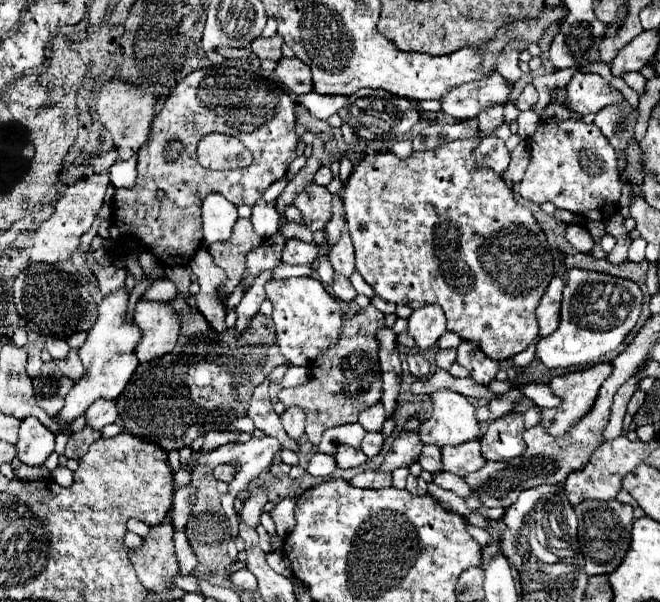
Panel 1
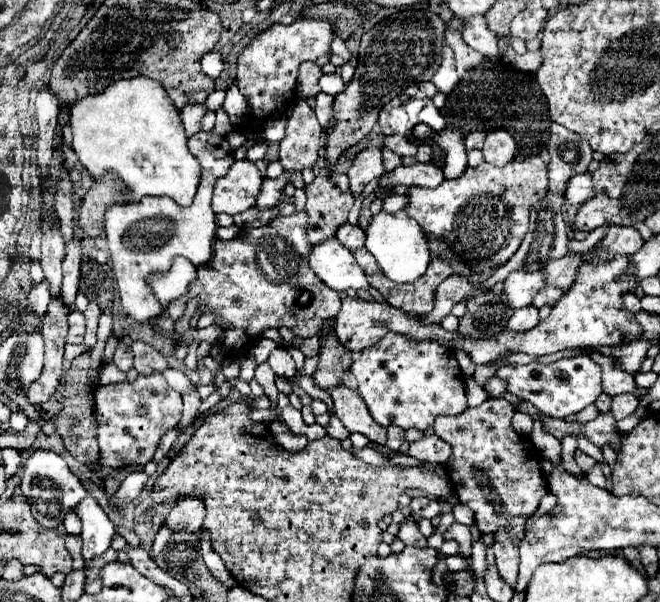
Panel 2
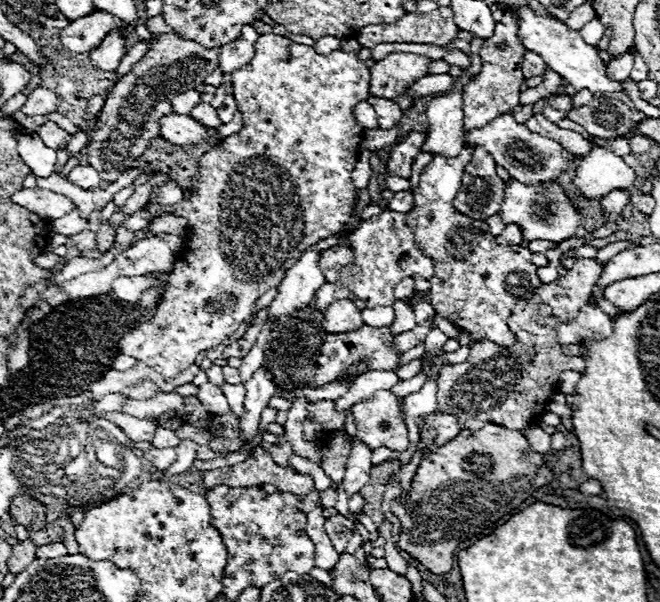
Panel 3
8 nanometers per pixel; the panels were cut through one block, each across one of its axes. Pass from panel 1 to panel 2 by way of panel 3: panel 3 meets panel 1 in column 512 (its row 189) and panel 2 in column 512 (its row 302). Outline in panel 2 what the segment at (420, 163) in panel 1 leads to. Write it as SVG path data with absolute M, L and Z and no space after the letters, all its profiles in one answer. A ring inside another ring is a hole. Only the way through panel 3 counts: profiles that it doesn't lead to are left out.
M538 154L512 160L502 168L480 164L478 168L466 168L460 178L444 180L436 188L412 188L410 204L404 210L426 234L444 238L466 264L482 274L506 264L518 250L528 232L530 206L546 196L546 172L546 164Z

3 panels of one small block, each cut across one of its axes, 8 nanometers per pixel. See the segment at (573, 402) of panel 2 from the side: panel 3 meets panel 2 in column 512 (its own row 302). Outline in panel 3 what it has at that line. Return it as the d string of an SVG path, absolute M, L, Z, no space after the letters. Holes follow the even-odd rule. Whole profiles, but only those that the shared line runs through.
M384 210L370 220L362 220L354 230L344 236L344 242L352 248L354 262L340 268L338 282L352 290L352 294L356 294L360 300L364 300L366 308L392 306L392 292L396 284L402 282L402 278L420 276L424 280L430 280L434 276L432 258L416 248L414 232L406 224L406 216L400 212Z

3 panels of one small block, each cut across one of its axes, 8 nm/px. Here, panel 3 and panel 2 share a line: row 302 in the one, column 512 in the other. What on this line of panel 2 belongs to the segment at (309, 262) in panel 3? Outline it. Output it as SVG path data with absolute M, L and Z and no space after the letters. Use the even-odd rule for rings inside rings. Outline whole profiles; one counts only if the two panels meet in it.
M524 270L512 272L504 280L504 292L508 296L508 306L514 310L522 308L522 306L530 306L532 298L536 296L536 292L544 284L546 284L546 276L540 270L536 270L536 272L524 272Z

